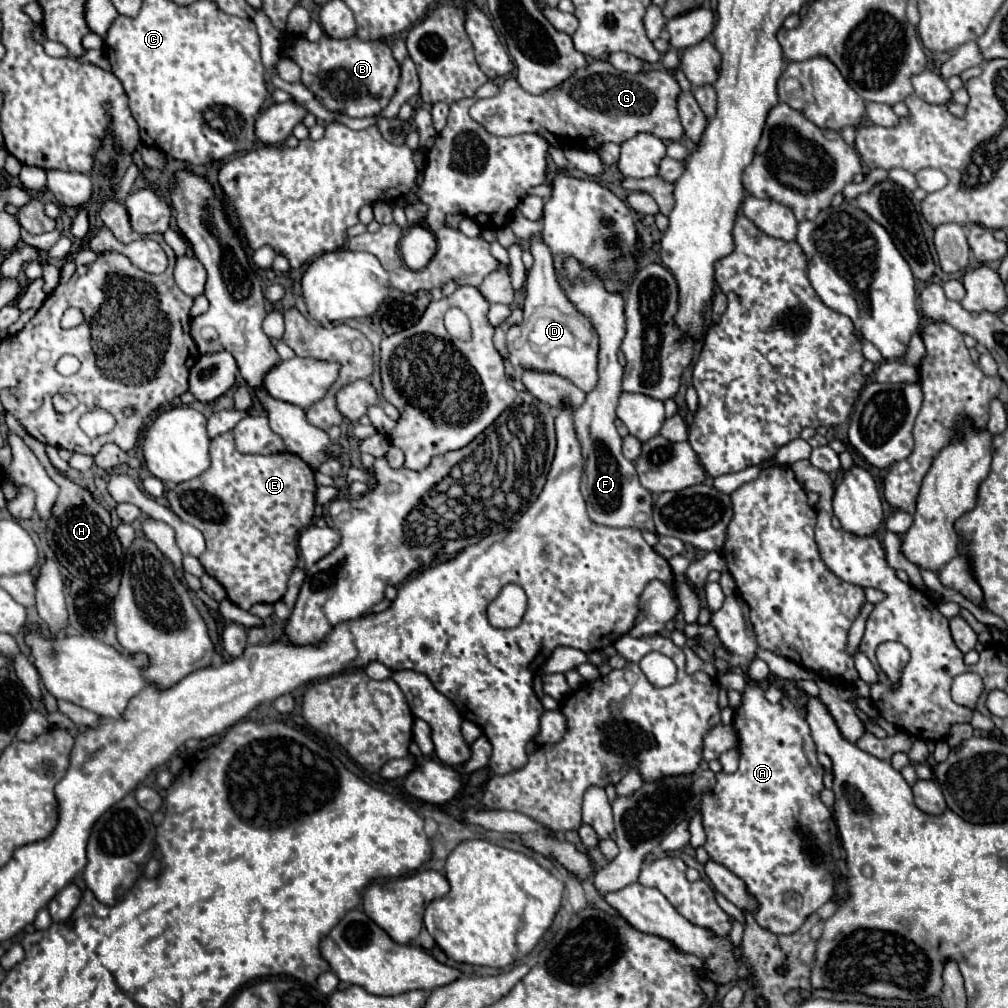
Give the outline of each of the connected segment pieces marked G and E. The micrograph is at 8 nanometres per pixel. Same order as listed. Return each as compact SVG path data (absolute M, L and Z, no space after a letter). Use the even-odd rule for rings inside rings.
M594 60L538 96L522 90L514 78L508 78L496 96L478 100L470 108L470 116L494 136L534 132L550 146L562 150L598 150L606 142L622 144L638 132L650 132L662 140L680 140L684 128L676 112L678 92L678 82L666 70L630 74L616 70L608 60Z
M230 432L212 438L210 442L210 468L194 480L180 482L166 492L170 508L188 524L196 526L206 538L206 552L200 556L200 564L206 574L216 578L228 594L228 600L242 610L250 610L254 604L276 604L286 594L286 582L298 562L296 538L304 526L312 524L314 516L314 470L296 454L282 452L270 456L240 454L234 448Z

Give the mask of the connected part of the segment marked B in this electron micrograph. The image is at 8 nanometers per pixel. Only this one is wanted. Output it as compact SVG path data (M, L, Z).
M290 36L286 38L282 58L290 58L302 68L300 82L330 112L342 112L350 118L378 114L388 106L400 82L400 66L392 56L390 46L382 40L360 40L358 36L338 40L322 36L318 42L310 42L306 36Z

